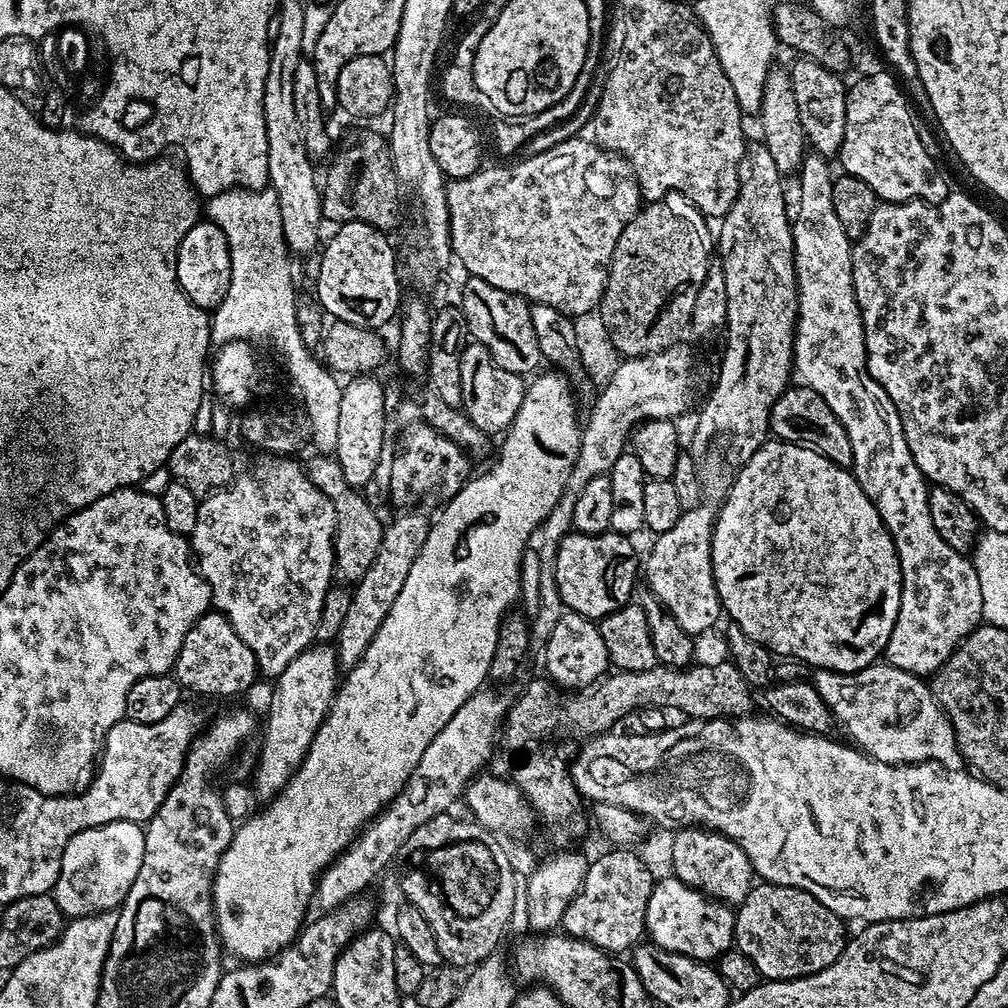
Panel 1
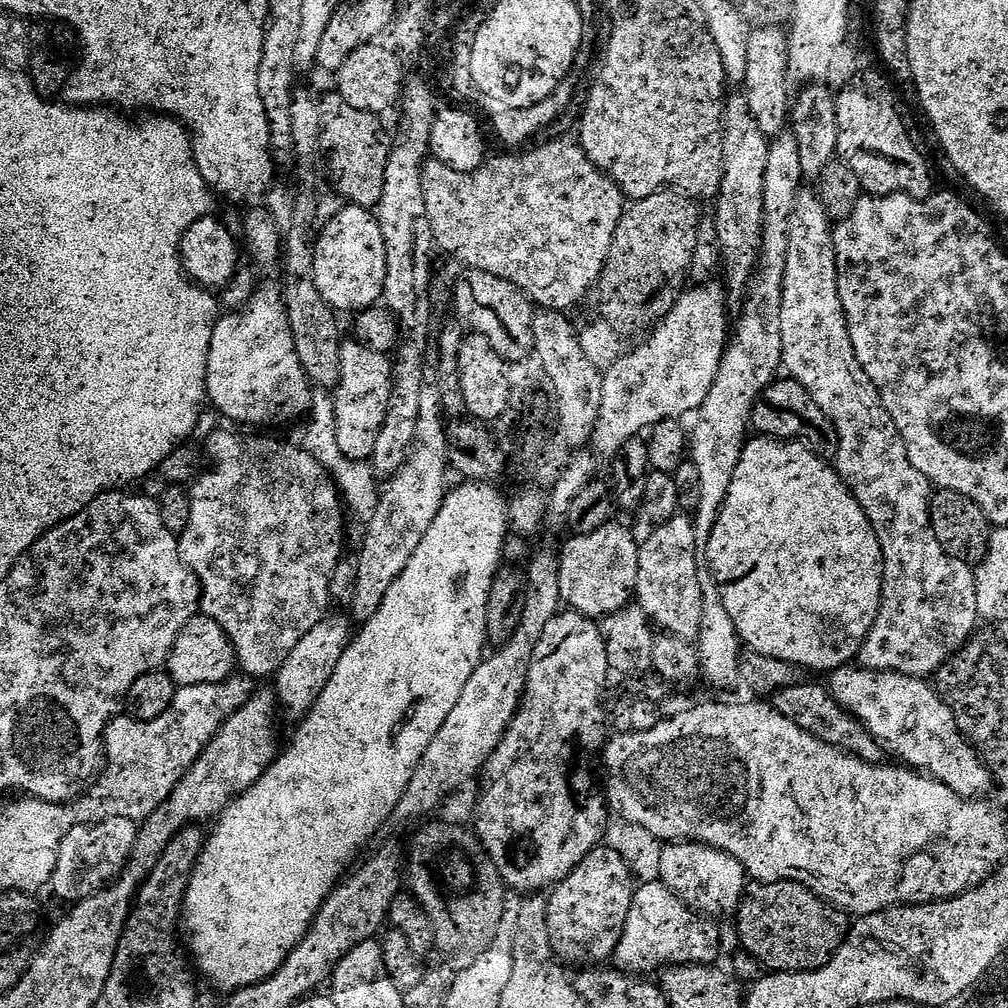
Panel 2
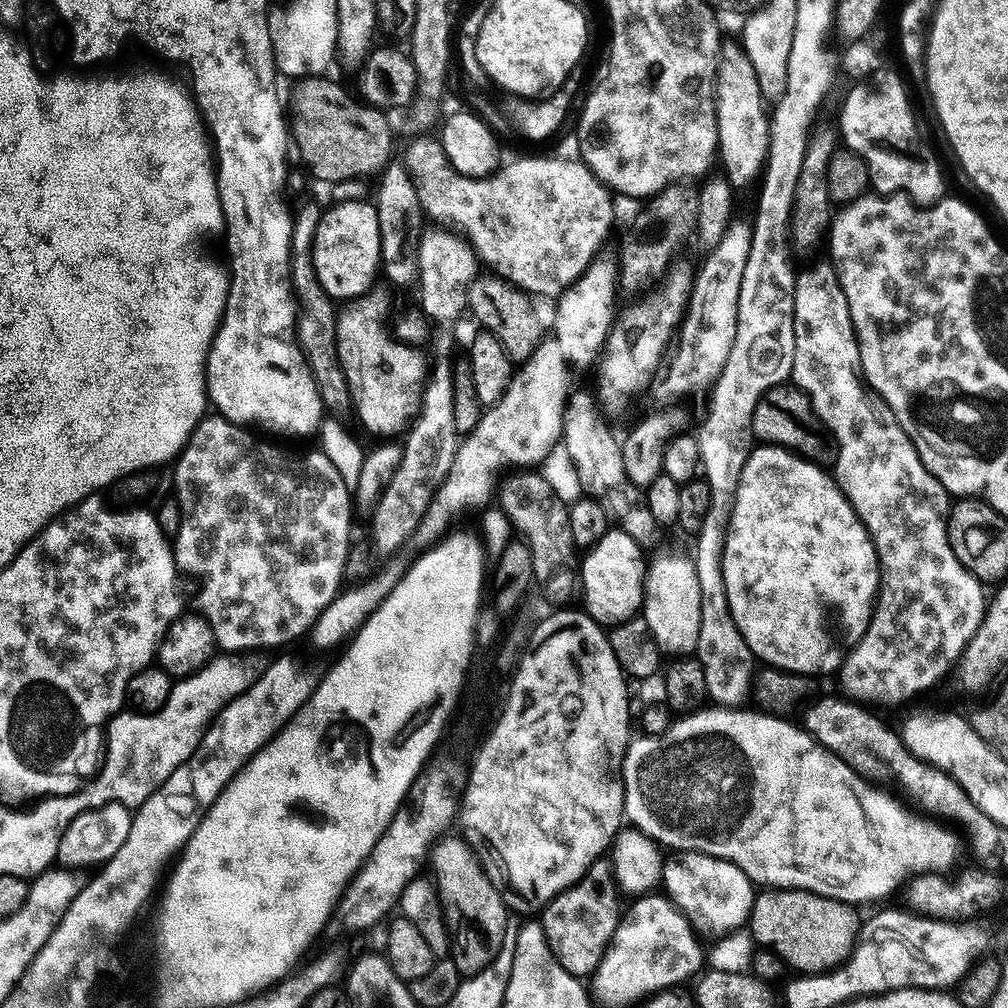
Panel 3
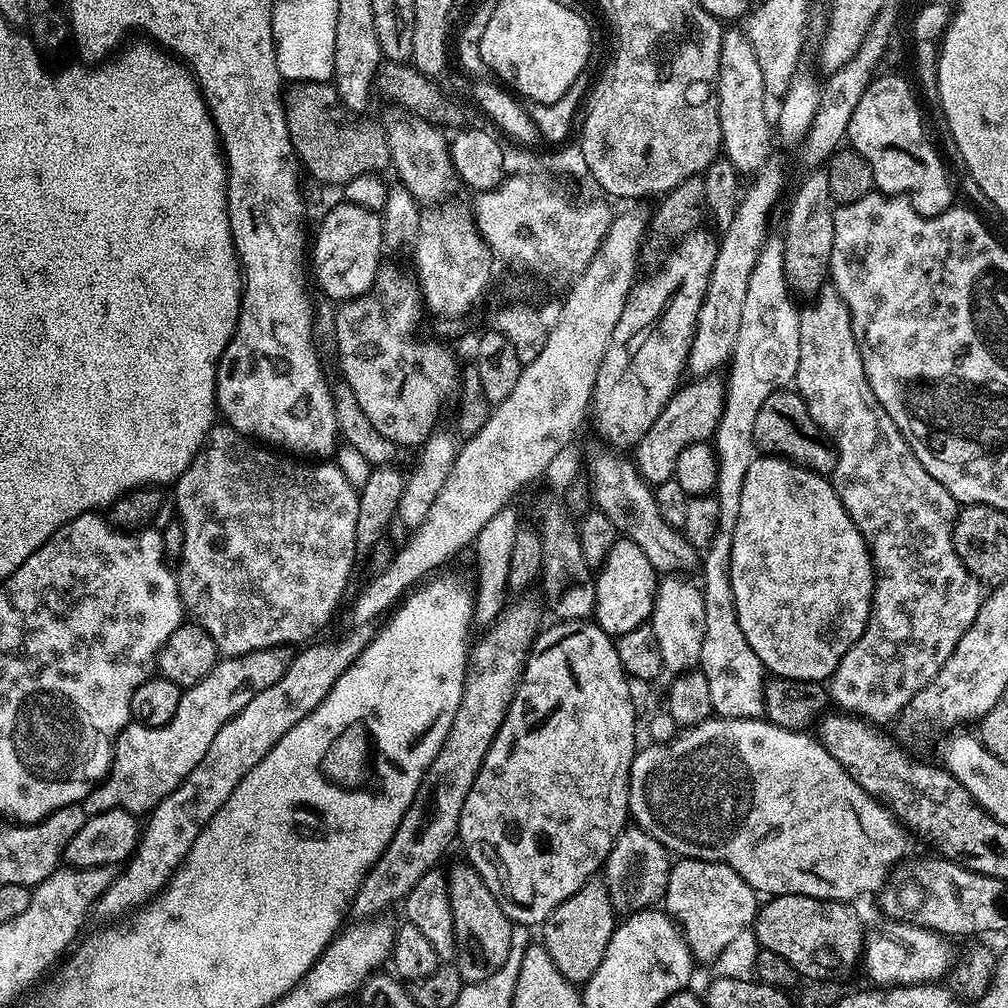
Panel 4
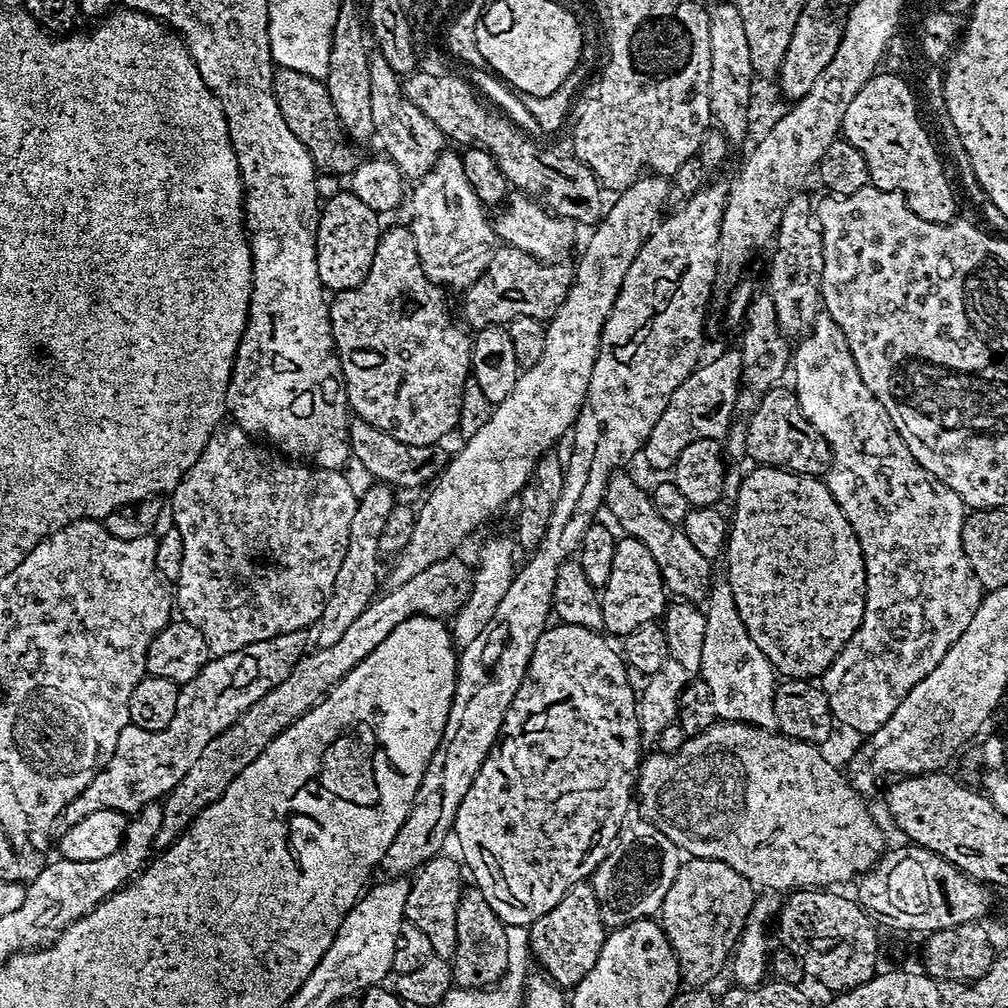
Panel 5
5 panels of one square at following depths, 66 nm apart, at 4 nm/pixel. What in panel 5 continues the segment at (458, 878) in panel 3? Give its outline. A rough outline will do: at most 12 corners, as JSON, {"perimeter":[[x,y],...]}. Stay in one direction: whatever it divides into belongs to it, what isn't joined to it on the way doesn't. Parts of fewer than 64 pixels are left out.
{"perimeter":[[472,886],[458,902],[457,988],[508,969],[509,929]]}

